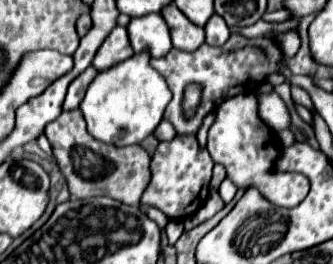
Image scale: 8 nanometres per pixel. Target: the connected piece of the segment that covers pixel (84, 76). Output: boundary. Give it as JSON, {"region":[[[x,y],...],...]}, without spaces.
{"region":[[[88,66],[80,76],[76,76],[70,86],[68,86],[68,94],[66,94],[66,100],[64,100],[64,110],[72,110],[72,108],[78,108],[84,94],[86,94],[86,88],[88,84],[94,80],[94,76],[98,74],[96,68]]]}

